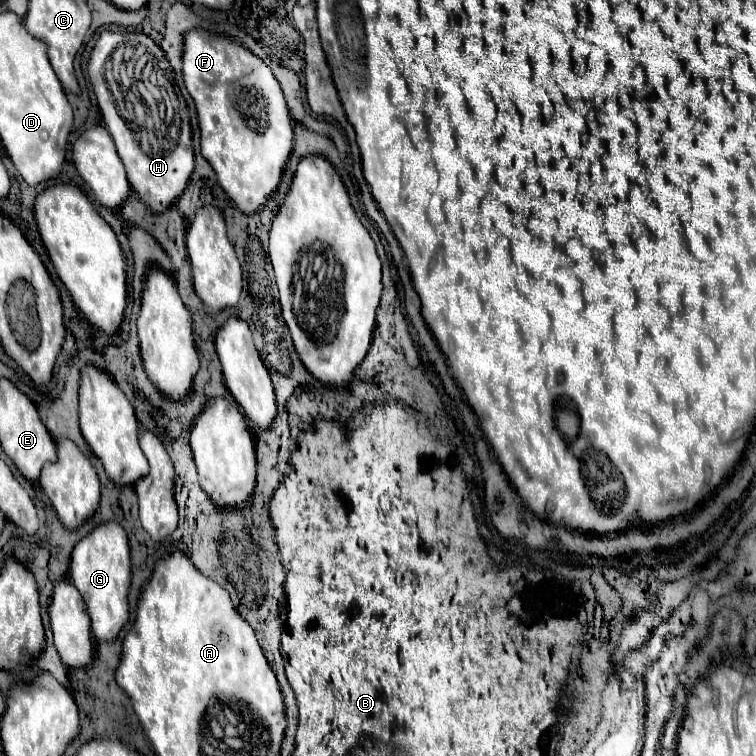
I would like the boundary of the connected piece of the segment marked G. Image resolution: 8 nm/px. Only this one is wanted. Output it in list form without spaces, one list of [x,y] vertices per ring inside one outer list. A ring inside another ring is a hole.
[[[116,521],[98,525],[90,535],[78,541],[72,551],[68,573],[70,573],[70,581],[80,591],[86,603],[96,641],[104,641],[104,643],[114,641],[114,637],[120,633],[120,629],[126,625],[130,617],[128,611],[128,589],[132,581],[130,547],[122,525],[118,525]]]

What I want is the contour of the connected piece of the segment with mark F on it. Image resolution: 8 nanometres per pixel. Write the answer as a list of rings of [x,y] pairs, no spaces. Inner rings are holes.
[[[202,29],[184,37],[184,83],[192,95],[200,121],[202,155],[212,165],[218,185],[236,207],[252,215],[280,185],[292,153],[294,119],[288,113],[282,89],[260,57],[242,45]],[[248,77],[252,83],[248,83]],[[238,85],[238,87],[236,87]],[[244,87],[256,87],[256,99],[242,97]]]

